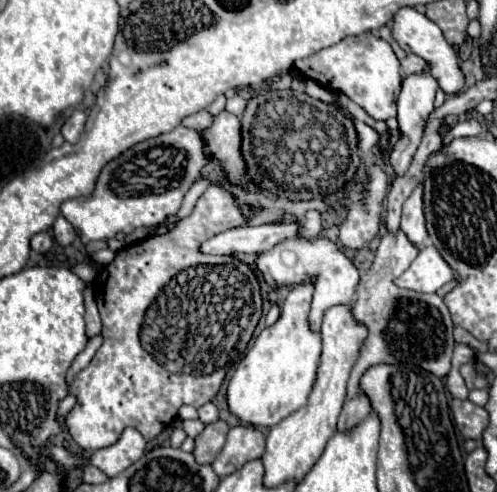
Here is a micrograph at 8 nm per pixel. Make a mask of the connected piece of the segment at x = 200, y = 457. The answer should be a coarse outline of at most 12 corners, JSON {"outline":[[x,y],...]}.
{"outline":[[223,419],[195,437],[197,463],[211,463],[225,443]]}

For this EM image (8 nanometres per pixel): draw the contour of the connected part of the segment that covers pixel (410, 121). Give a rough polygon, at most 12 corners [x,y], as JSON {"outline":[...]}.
{"outline":[[407,75],[397,99],[401,139],[389,161],[403,175],[433,111],[437,79]]}

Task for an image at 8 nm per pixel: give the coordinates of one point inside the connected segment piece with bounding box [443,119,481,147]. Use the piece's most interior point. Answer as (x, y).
(470, 128)

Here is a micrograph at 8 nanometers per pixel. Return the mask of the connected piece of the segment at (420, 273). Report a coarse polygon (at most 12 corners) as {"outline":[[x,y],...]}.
{"outline":[[433,245],[419,251],[395,285],[435,293],[453,269]]}

